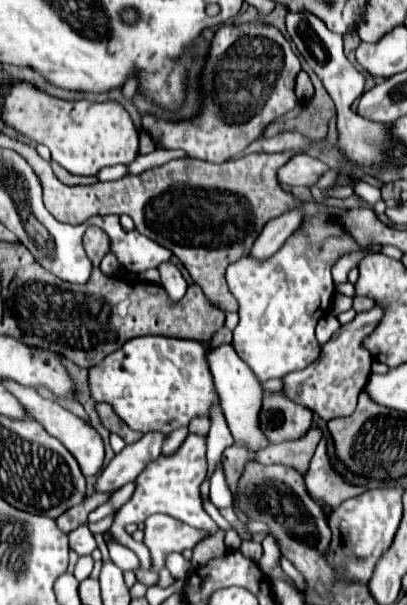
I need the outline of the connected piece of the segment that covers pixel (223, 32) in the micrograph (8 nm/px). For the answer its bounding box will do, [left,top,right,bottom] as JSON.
[143,21,301,163]

